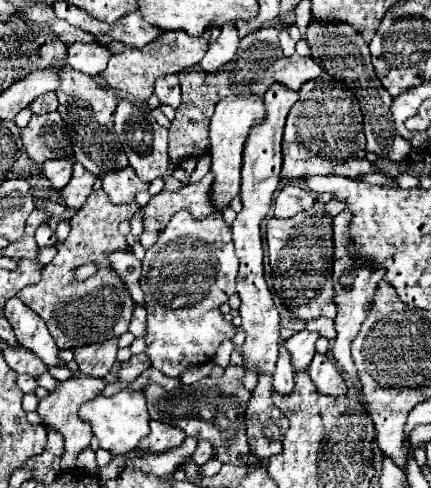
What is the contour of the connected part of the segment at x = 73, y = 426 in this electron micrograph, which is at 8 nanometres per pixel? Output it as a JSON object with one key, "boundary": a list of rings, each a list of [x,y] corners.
{"boundary":[[[73,374],[73,378],[65,380],[65,382],[59,382],[57,384],[57,390],[49,392],[47,398],[43,398],[37,406],[37,412],[39,416],[43,418],[43,424],[47,428],[55,428],[63,434],[65,438],[65,452],[63,452],[63,458],[61,458],[61,470],[73,470],[75,468],[75,462],[77,462],[77,456],[83,452],[83,448],[89,446],[91,438],[93,438],[93,432],[91,432],[91,426],[89,422],[85,422],[81,416],[79,416],[79,406],[85,404],[87,400],[91,398],[97,398],[101,394],[101,390],[105,388],[105,380],[101,378],[95,378],[95,376],[87,376],[87,374]]]}

